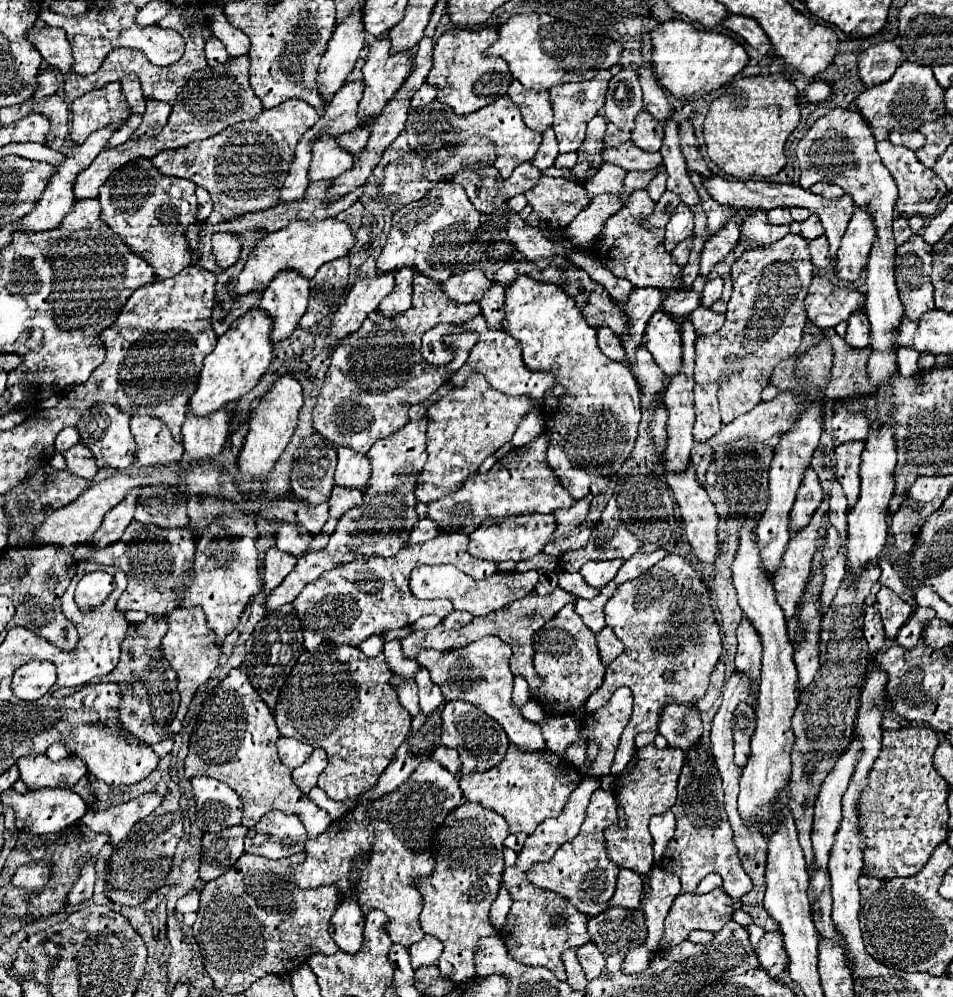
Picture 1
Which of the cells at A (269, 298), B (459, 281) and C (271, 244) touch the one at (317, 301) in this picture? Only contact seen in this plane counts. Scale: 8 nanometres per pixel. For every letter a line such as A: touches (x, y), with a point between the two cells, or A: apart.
A: touches (307, 303)
B: apart
C: touches (325, 263)

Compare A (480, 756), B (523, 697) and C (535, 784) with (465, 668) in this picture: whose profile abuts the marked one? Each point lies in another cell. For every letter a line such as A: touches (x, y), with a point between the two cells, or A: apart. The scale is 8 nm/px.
A: touches (484, 713)
B: touches (511, 694)
C: touches (525, 752)

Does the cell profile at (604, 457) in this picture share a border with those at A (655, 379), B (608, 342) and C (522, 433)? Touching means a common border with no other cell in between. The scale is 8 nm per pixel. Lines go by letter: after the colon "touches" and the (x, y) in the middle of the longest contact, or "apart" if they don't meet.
A: touches (634, 375)
B: touches (604, 353)
C: touches (542, 418)

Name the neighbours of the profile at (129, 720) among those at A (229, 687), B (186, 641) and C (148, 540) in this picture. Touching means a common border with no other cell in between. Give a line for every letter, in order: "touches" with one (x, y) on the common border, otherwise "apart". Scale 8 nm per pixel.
A: apart
B: touches (174, 671)
C: touches (157, 613)

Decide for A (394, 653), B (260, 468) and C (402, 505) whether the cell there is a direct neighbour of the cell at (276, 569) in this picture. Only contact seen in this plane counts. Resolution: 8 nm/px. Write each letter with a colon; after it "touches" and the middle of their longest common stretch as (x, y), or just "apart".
A: apart
B: apart
C: touches (284, 578)

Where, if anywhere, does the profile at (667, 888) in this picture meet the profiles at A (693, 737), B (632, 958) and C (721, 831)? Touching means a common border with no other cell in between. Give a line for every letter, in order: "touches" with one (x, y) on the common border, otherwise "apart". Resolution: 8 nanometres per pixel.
A: apart
B: touches (648, 949)
C: touches (672, 874)

